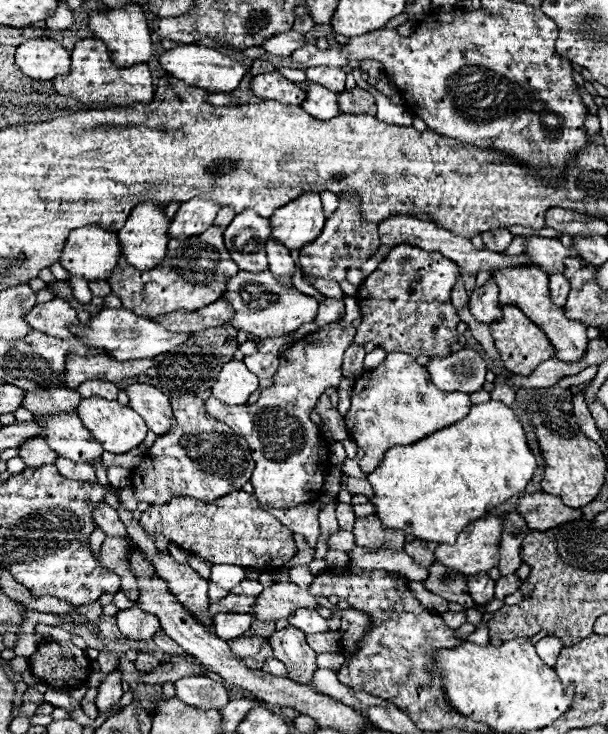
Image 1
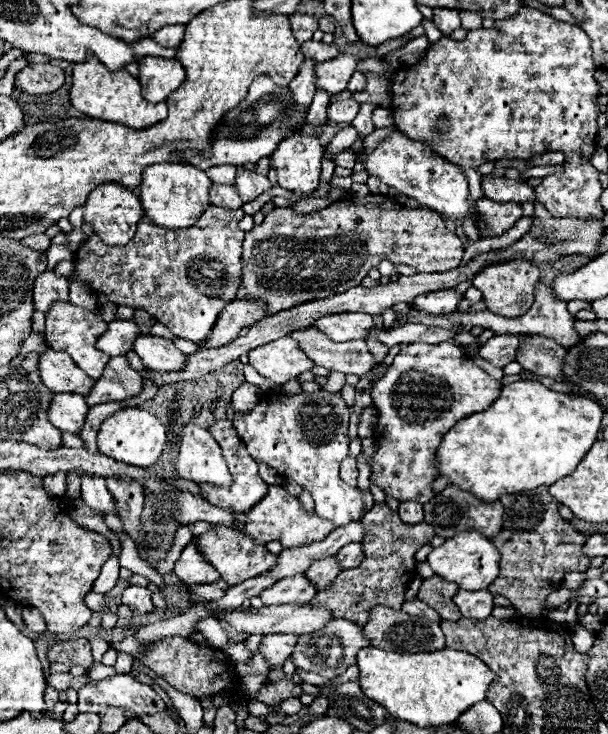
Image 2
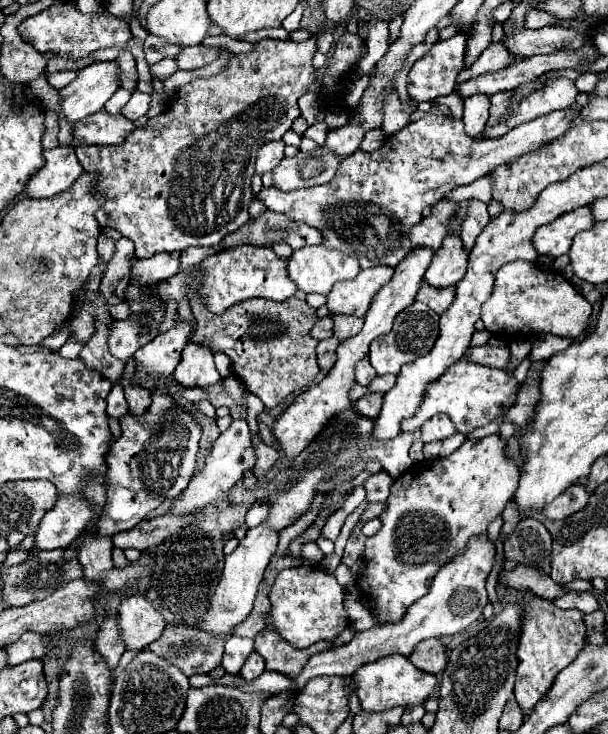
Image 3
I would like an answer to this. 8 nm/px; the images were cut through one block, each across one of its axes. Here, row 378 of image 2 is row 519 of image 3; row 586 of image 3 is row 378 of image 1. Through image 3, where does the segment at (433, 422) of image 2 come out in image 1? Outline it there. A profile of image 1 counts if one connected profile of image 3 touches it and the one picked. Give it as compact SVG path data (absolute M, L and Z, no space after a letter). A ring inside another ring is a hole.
M390 352L386 360L374 368L364 372L354 388L352 388L352 398L350 398L350 410L346 412L346 428L352 436L352 440L364 450L364 458L360 460L362 472L370 474L380 466L380 460L384 458L386 450L392 446L408 446L414 444L416 440L422 440L424 436L430 436L432 432L446 428L454 424L456 420L462 420L470 412L470 396L464 392L442 392L438 390L426 372L424 366L420 366L412 356L402 354L402 352Z

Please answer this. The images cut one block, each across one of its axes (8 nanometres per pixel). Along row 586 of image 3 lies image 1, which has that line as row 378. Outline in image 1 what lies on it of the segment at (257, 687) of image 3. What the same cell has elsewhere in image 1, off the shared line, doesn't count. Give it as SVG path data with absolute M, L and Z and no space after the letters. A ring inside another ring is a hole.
M462 348L446 358L430 358L426 370L436 388L444 392L478 392L486 382L486 360L474 348Z

